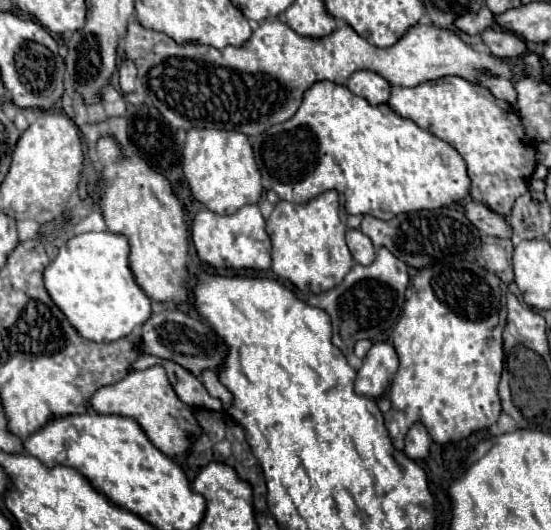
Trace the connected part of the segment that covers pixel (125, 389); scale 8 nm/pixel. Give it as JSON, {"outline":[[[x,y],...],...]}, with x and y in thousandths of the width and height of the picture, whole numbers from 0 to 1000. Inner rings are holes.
{"outline":[[[276,691],[276,694],[265,694],[261,702],[240,698],[218,721],[178,732],[163,751],[163,766],[178,781],[214,781],[214,785],[243,789],[254,800],[254,808],[265,815],[269,830],[309,864],[338,857],[345,838],[367,815],[352,781],[348,781],[352,777],[348,766],[334,762],[319,747],[294,691]],[[309,819],[312,819],[312,826],[309,826]]]}

